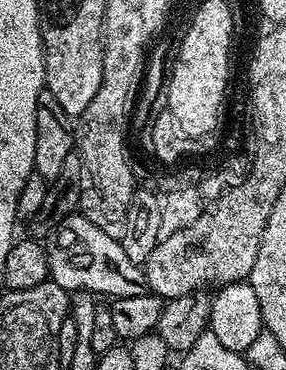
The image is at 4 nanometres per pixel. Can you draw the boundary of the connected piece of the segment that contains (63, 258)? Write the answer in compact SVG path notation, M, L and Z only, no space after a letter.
M80 212L60 220L44 245L50 269L49 281L68 292L89 292L95 296L107 294L110 300L147 293L145 269L128 260L128 252L124 252L119 239L108 236L108 232L100 232L100 228Z

